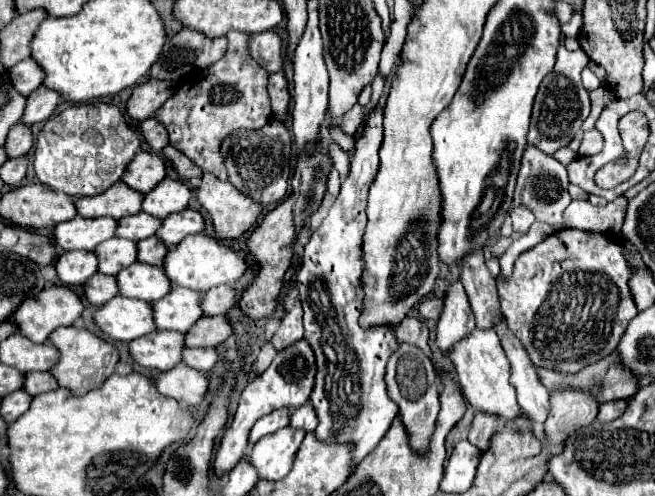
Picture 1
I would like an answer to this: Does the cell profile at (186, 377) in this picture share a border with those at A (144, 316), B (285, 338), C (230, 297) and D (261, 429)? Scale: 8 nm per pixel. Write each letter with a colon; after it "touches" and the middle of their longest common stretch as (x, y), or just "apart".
A: apart
B: apart
C: apart
D: apart

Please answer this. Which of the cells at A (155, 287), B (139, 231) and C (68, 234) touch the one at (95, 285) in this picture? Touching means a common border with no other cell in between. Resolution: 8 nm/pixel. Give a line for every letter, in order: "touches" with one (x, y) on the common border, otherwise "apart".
A: touches (117, 285)
B: apart
C: apart

